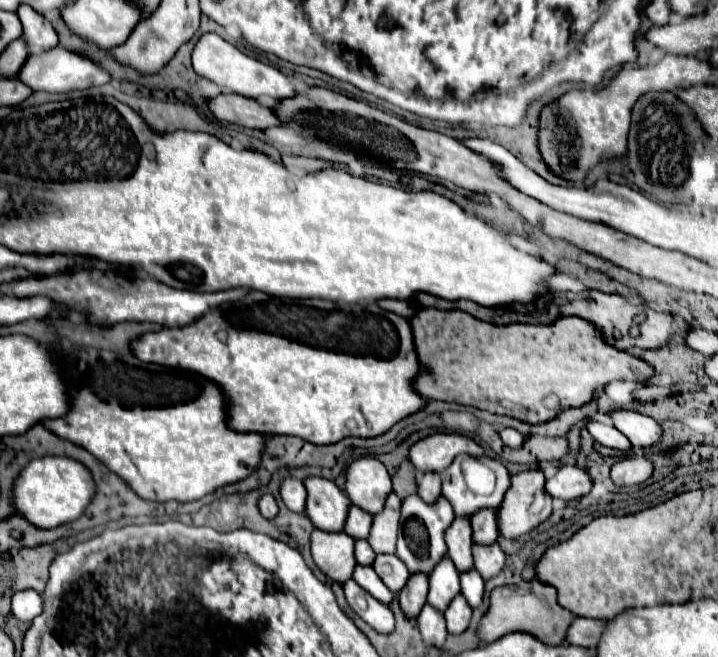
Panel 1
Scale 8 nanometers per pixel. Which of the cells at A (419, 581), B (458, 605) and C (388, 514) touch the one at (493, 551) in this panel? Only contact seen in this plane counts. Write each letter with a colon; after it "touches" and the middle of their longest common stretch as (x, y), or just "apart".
A: apart
B: apart
C: apart

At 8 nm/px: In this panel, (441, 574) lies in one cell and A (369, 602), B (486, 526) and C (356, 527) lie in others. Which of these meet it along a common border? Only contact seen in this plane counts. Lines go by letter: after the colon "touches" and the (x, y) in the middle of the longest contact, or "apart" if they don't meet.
A: apart
B: apart
C: apart

